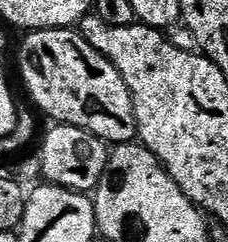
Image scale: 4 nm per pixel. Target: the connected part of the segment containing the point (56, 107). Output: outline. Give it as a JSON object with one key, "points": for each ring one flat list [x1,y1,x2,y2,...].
{"points":[[34,29,24,34,25,42,21,45,21,77,25,80,25,89,29,97,54,122,63,125,74,125,94,133,106,143,114,146,128,145,138,140,137,116,133,96,119,71,109,60,87,39,83,39,80,32,68,29]]}

